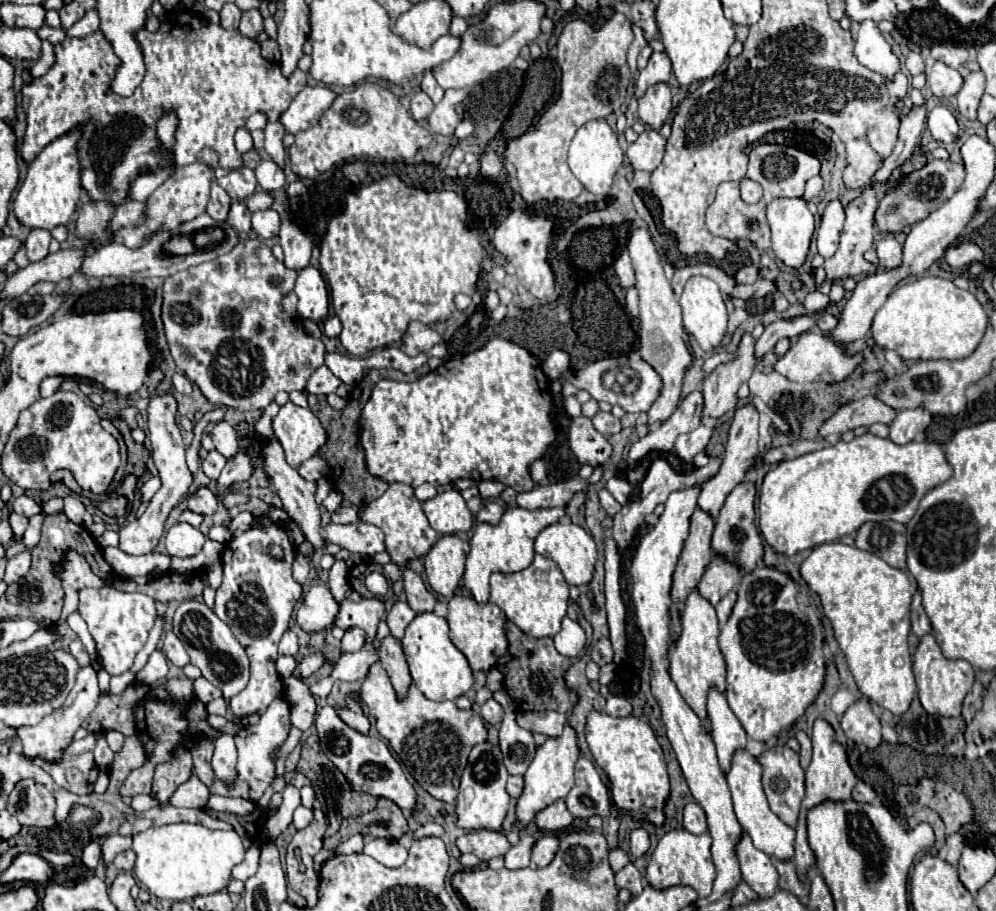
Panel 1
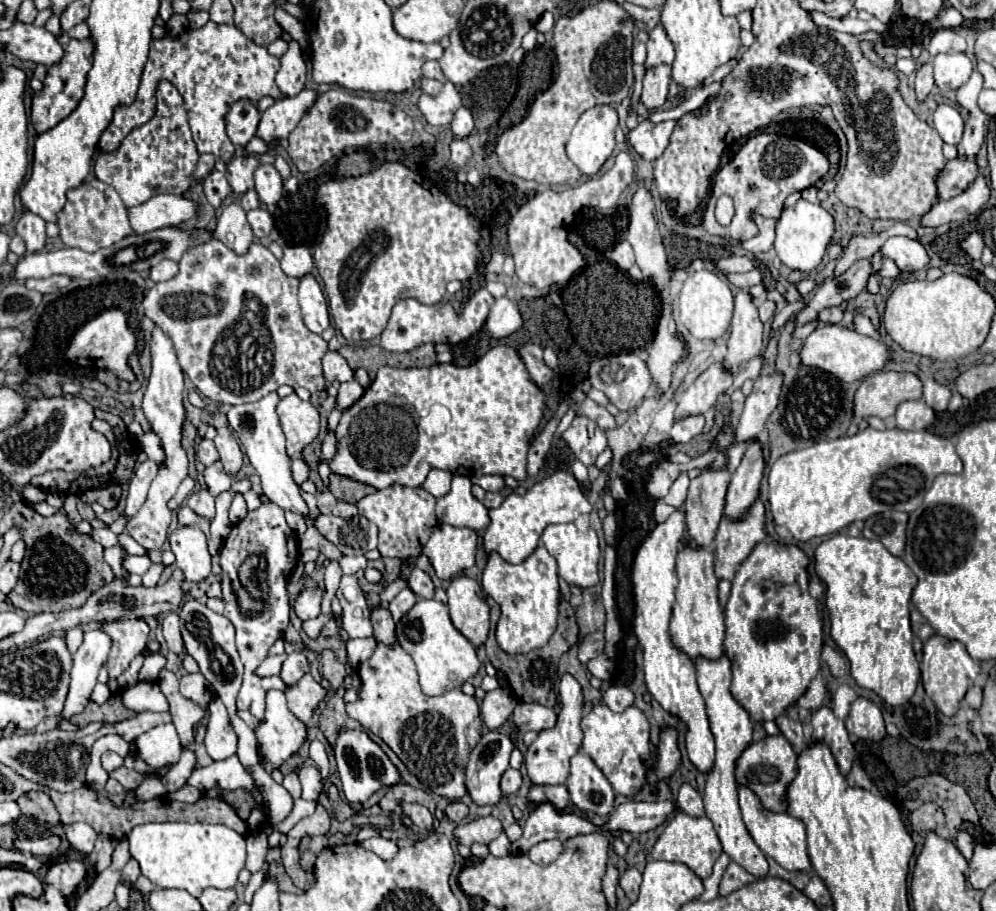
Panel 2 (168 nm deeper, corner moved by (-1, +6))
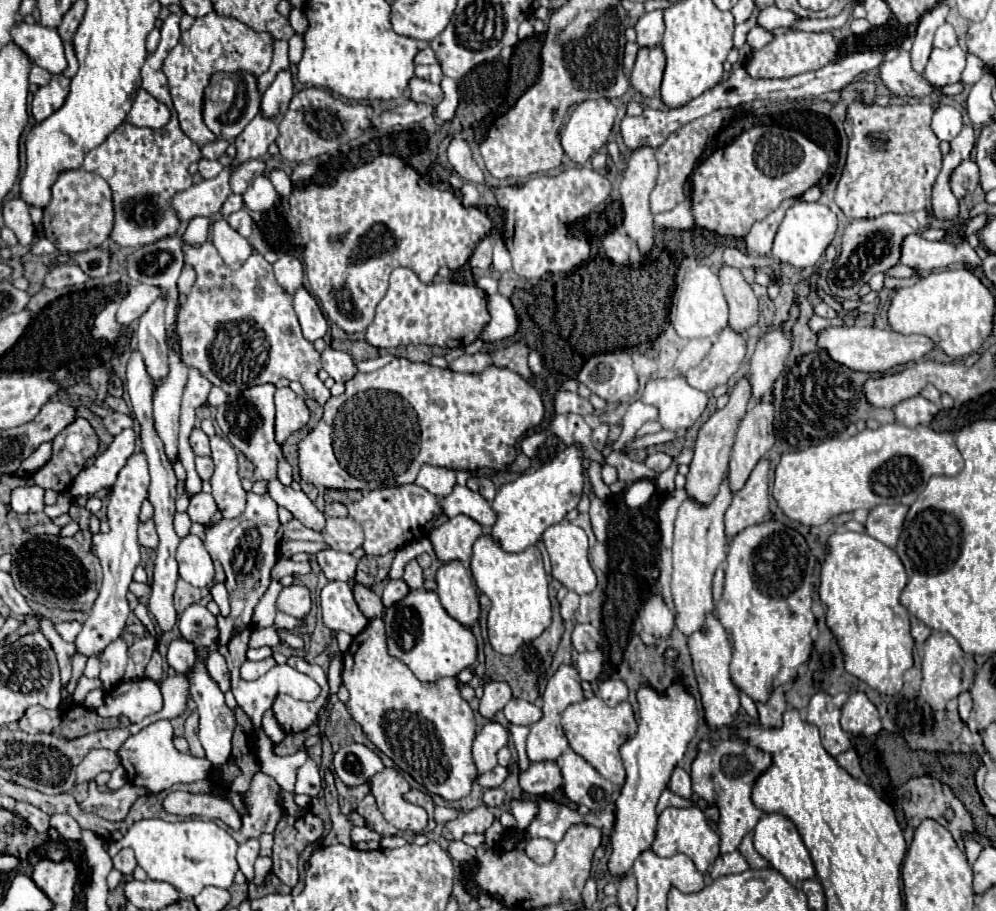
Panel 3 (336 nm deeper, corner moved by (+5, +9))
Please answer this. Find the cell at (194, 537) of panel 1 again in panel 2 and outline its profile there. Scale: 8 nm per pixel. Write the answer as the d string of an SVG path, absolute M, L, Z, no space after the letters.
M180 525L170 533L170 549L176 555L176 565L188 581L202 581L210 575L210 553L206 535L198 527Z

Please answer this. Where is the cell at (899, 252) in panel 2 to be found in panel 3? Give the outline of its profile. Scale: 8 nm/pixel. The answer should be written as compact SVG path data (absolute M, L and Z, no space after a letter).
M910 234L902 242L902 264L912 266L920 272L936 272L938 268L946 268L950 264L968 264L972 268L980 266L978 254L974 248L962 240L958 244L950 244L946 240L930 242L920 234Z

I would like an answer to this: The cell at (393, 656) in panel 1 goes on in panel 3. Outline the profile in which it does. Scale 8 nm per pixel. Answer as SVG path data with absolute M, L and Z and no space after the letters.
M354 582L352 592L354 592L354 600L356 600L356 604L358 604L360 612L362 612L362 614L364 614L368 620L372 620L374 616L382 618L384 604L382 604L380 596L376 596L376 594L374 594L370 588L366 588L366 586L358 584L358 582Z

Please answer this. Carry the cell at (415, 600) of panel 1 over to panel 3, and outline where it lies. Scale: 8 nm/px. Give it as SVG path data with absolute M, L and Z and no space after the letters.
M410 560L410 562L406 564L406 568L404 568L404 576L402 576L402 578L406 580L406 584L408 584L412 590L420 590L422 584L424 584L422 568L418 566L416 560Z

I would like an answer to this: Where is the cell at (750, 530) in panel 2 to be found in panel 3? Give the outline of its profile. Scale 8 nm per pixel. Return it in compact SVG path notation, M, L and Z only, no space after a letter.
M762 458L752 470L744 488L734 494L734 500L724 516L728 540L732 540L742 528L768 520L772 516L770 498L768 498L770 464L772 464L770 458Z

